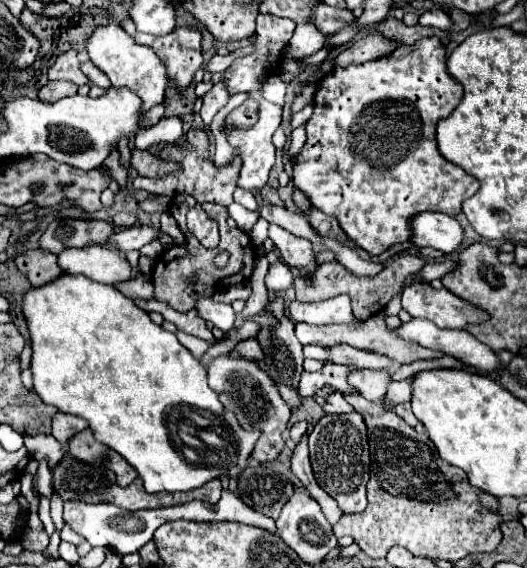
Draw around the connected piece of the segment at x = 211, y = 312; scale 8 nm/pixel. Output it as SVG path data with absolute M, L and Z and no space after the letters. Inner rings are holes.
M200 298L196 302L196 310L204 320L210 320L222 332L228 332L234 324L234 310L230 304L212 302L212 298Z

